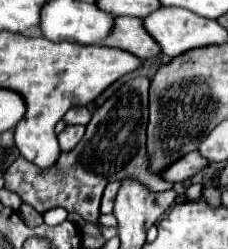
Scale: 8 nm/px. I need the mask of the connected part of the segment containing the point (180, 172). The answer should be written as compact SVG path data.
M191 151L185 157L181 157L181 161L175 161L175 165L169 165L169 169L165 169L165 173L161 177L171 183L187 181L187 179L195 177L197 173L201 173L205 165L207 165L205 157L201 157L197 151Z

